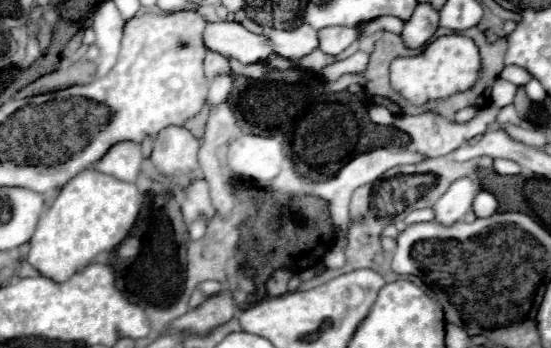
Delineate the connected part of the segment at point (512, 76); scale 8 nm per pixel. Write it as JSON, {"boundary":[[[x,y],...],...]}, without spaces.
{"boundary":[[[515,65],[503,67],[503,71],[501,71],[499,77],[505,79],[505,81],[509,81],[509,83],[515,83],[515,85],[525,85],[525,83],[531,79],[531,75],[529,75],[525,69],[515,67]]]}

